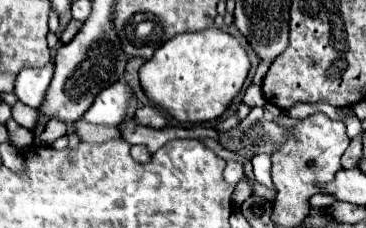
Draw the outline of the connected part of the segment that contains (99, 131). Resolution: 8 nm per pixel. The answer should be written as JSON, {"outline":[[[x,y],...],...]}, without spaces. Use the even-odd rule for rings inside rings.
{"outline":[[[79,119],[75,123],[77,127],[77,135],[81,141],[89,141],[89,143],[101,143],[101,141],[107,141],[107,139],[113,139],[113,137],[121,137],[119,133],[119,127],[105,127],[105,125],[93,125],[93,123],[87,123],[83,119]]]}

